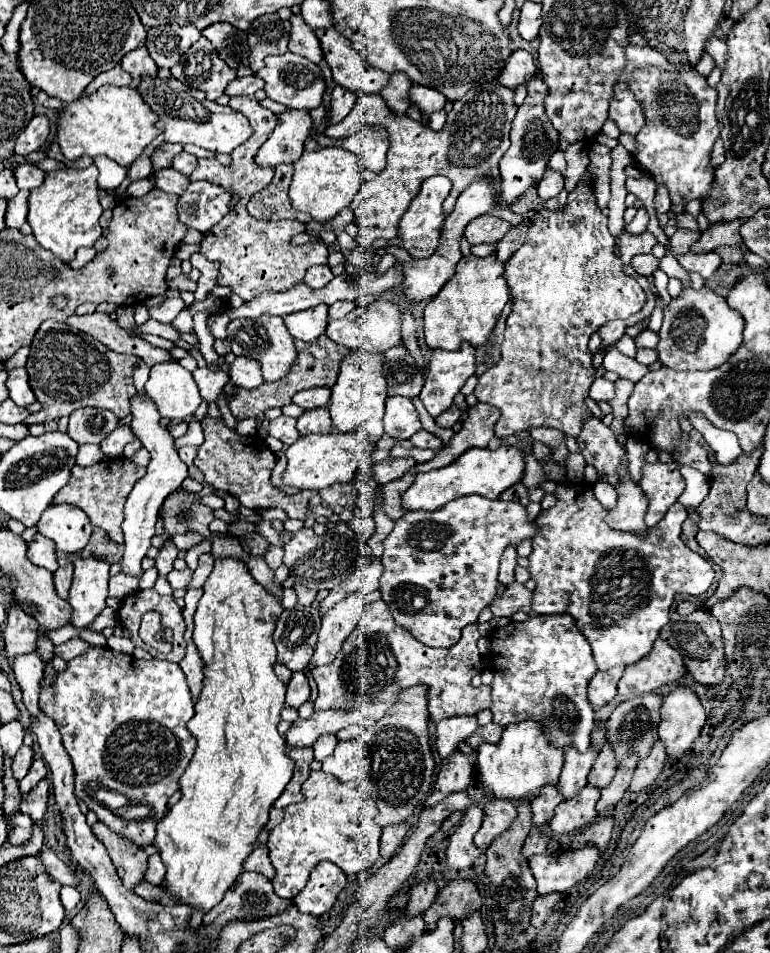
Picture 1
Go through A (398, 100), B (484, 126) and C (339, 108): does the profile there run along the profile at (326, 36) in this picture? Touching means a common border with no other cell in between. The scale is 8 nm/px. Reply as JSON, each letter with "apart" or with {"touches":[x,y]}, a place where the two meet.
{"A":{"touches":[386,83]},"B":{"touches":[368,93]},"C":{"touches":[348,88]}}

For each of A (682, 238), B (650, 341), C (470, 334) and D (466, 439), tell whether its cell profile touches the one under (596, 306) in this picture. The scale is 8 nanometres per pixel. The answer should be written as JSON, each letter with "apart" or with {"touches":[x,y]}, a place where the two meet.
{"A":"apart","B":"apart","C":{"touches":[506,281]},"D":{"touches":[497,418]}}

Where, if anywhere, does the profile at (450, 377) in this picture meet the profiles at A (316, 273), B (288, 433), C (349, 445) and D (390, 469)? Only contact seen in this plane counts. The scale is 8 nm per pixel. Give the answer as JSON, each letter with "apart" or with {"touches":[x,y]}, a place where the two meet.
{"A":"apart","B":"apart","C":"apart","D":"apart"}

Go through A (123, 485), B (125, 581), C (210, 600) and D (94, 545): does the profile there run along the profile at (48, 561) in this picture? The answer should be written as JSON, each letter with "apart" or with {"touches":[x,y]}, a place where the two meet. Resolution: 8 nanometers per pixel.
{"A":"apart","B":"apart","C":"apart","D":"apart"}

